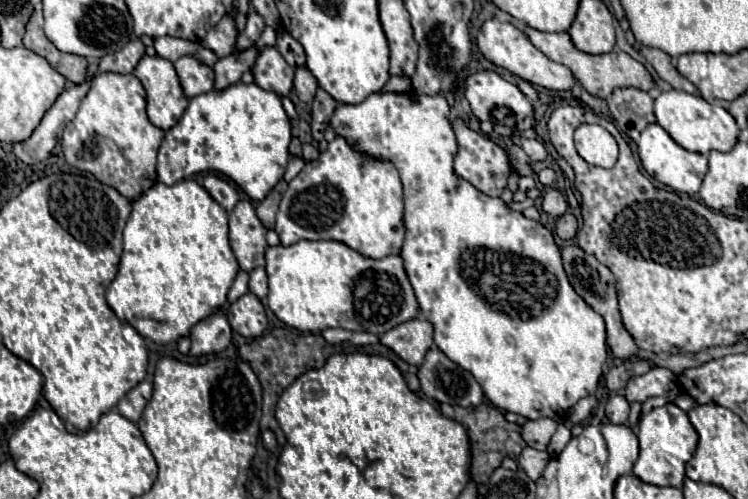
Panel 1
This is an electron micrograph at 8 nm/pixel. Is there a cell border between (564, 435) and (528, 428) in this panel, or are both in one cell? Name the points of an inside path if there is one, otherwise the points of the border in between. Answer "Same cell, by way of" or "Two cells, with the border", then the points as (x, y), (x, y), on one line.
Two cells, with the border (547, 450), (550, 439), (560, 423)

